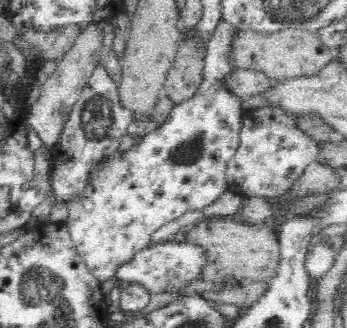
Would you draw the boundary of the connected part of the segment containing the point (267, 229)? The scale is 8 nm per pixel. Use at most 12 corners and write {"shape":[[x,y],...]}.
{"shape":[[211,216],[182,235],[208,248],[203,279],[279,275],[270,223]]}

